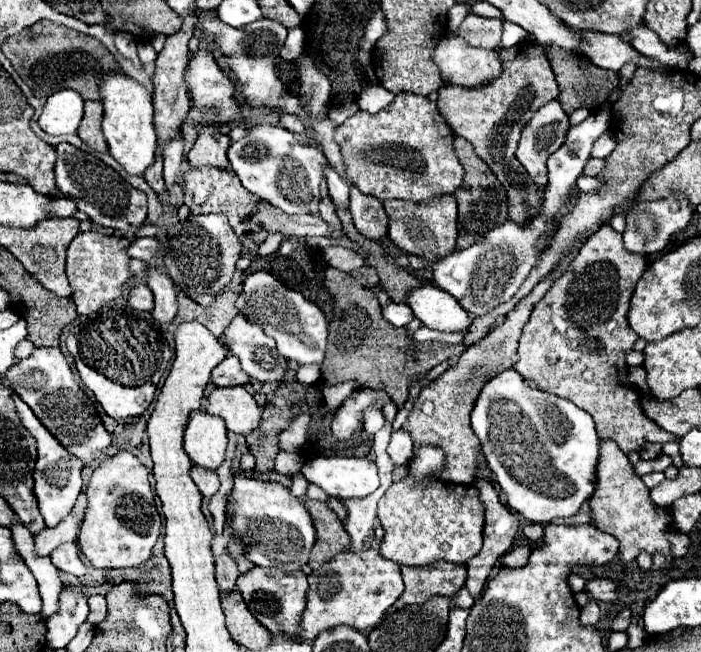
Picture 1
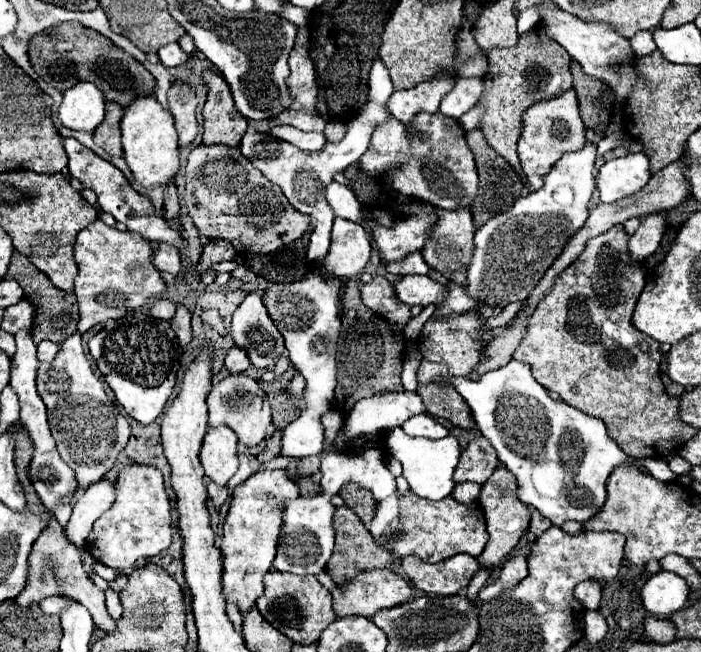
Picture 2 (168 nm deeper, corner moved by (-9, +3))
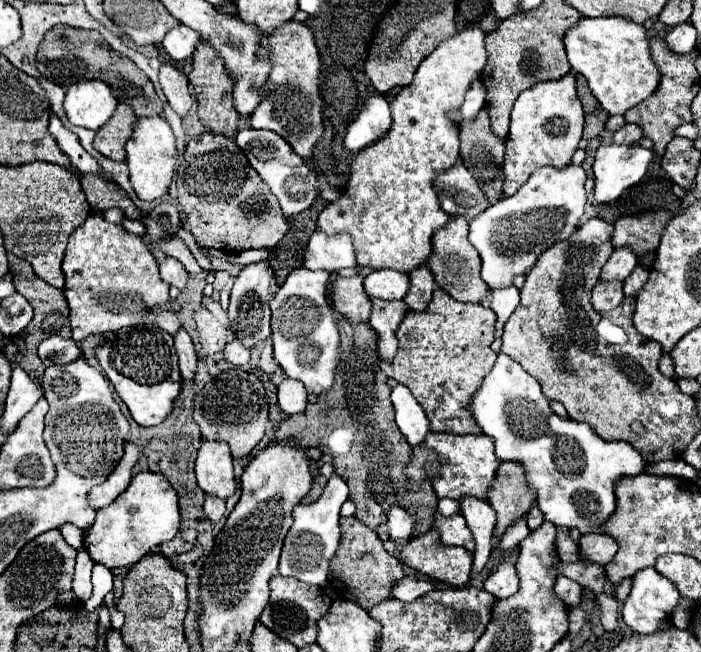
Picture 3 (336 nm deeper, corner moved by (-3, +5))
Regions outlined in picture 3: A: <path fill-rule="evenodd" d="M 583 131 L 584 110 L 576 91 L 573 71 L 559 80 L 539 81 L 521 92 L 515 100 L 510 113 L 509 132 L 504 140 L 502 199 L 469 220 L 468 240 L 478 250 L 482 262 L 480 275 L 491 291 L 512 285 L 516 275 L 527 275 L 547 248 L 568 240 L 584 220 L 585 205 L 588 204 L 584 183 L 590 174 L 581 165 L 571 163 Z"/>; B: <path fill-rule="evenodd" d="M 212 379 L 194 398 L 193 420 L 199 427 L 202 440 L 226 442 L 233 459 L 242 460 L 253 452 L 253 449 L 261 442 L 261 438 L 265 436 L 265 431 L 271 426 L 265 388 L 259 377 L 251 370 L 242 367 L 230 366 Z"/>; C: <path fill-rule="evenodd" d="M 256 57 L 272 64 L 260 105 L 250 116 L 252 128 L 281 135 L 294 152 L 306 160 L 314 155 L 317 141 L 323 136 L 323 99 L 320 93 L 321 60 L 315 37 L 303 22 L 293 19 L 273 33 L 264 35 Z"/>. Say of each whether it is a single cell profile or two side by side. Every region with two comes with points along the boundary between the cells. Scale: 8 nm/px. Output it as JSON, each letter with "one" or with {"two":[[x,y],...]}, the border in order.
{"A":{"two":[[570,163],[562,167],[542,165],[514,193],[502,197]]},"B":"one","C":"one"}

